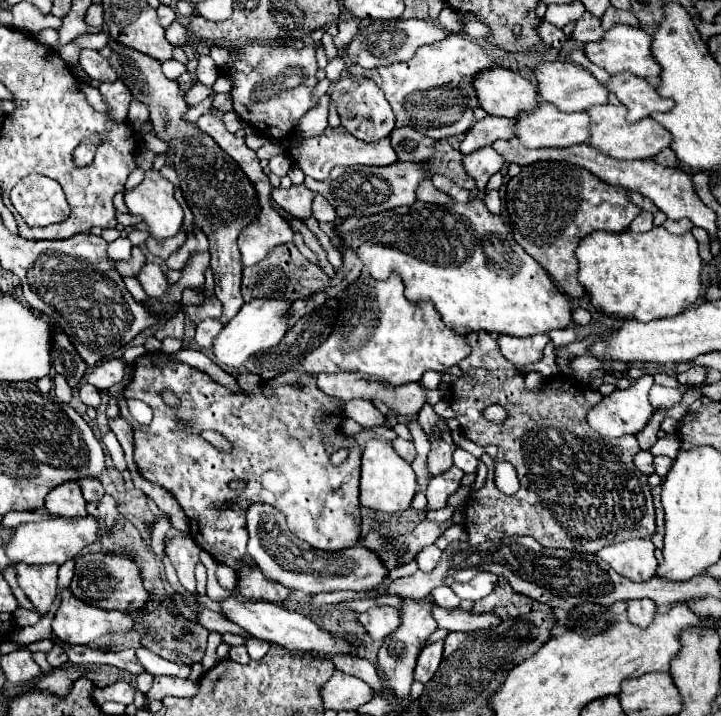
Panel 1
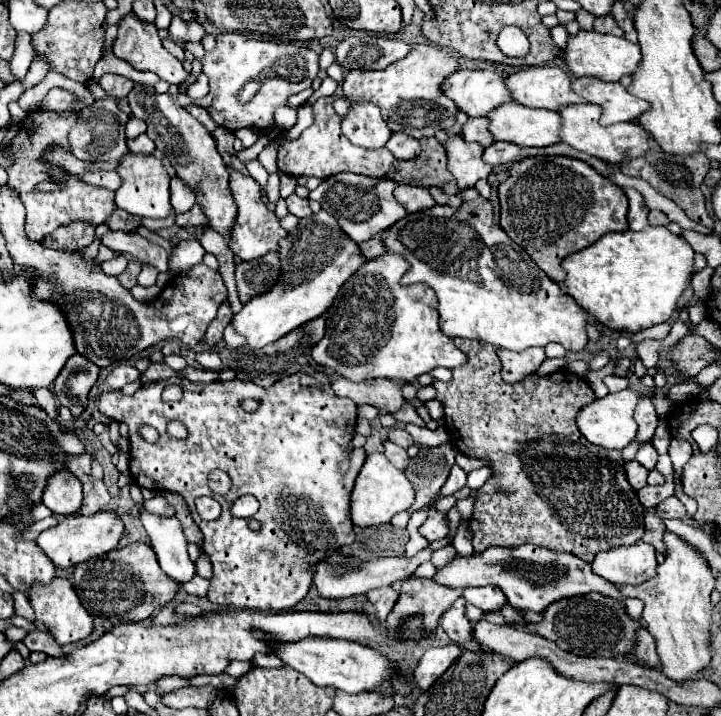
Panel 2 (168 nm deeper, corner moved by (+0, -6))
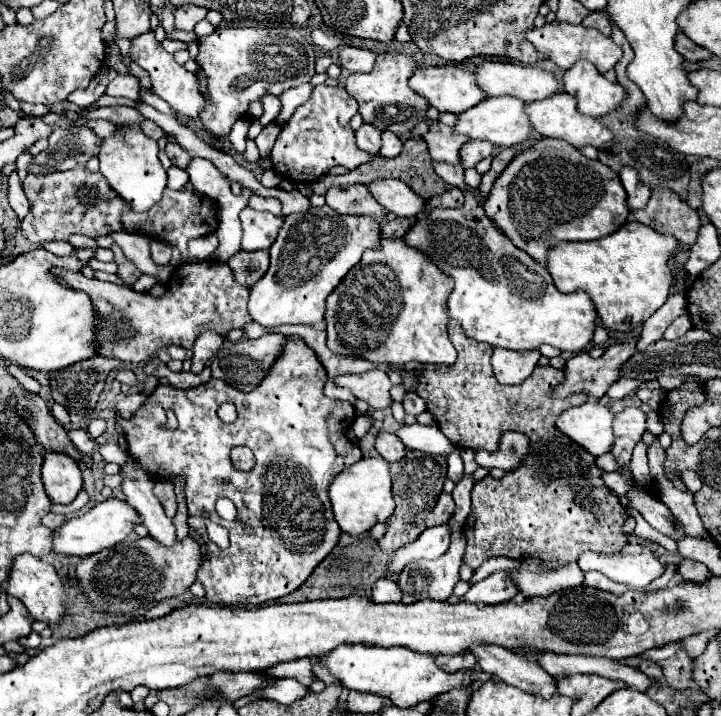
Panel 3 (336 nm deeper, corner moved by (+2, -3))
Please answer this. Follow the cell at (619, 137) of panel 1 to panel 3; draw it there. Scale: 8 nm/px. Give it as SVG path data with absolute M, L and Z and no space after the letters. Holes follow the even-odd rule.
M567 92L553 94L545 100L529 102L529 104L525 104L525 112L537 134L541 134L545 138L561 138L561 140L569 142L571 146L587 146L589 144L589 146L599 148L601 144L605 144L613 138L613 134L603 124L599 124L595 118L583 116L581 112L577 112L577 102Z

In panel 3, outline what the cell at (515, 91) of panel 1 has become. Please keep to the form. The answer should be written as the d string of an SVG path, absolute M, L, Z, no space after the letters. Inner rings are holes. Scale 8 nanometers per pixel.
M419 66L413 76L409 78L409 86L427 98L429 106L437 108L439 112L453 112L453 114L461 114L467 108L471 108L473 104L485 100L485 92L481 92L481 88L477 88L477 84L473 84L473 72L463 70L463 68L455 68L455 66Z

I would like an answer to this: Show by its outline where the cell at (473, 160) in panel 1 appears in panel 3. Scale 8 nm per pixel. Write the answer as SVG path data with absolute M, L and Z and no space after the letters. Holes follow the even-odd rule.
M433 122L429 126L429 132L425 136L421 136L427 144L429 156L437 162L449 162L449 164L459 164L459 156L457 150L461 148L461 144L467 140L465 136L453 136L453 130L441 122Z

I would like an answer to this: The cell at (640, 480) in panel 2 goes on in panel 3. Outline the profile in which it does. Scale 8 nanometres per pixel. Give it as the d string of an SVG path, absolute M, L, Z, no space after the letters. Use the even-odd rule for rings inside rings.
M617 472L601 474L601 478L603 478L605 486L609 488L609 492L615 494L615 496L619 496L619 498L625 496L625 494L633 488L633 478L629 478L629 476L621 476L621 474L617 474Z

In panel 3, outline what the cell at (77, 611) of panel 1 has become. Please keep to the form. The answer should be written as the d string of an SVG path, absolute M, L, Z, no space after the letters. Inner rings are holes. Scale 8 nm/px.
M29 554L15 556L11 570L9 570L7 594L19 598L35 620L45 620L45 622L57 624L57 622L63 622L67 616L67 600L65 600L65 588L63 588L61 578L57 576L57 572L51 564L47 564L35 556L29 556Z

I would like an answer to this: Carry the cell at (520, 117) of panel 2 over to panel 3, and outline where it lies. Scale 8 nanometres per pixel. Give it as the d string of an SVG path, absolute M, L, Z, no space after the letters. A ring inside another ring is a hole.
M513 96L485 98L479 104L475 104L473 108L469 108L457 116L457 124L453 126L453 132L469 136L473 140L487 140L499 148L517 146L523 140L531 138L531 134L533 134L533 128L529 128L529 118L523 112L523 104L525 104L523 100L517 100Z

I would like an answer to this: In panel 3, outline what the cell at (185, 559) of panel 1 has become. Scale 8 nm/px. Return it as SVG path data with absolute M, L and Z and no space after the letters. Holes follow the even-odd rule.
M127 456L127 462L121 466L121 478L121 490L125 494L125 500L141 514L149 536L165 546L171 546L177 540L175 526L171 518L165 516L159 500L153 494L155 482L151 480L151 476L141 468L139 462Z

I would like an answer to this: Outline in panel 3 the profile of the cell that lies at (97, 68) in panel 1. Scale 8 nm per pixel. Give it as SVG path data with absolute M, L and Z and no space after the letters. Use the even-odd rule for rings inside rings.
M115 76L107 86L109 96L125 96L131 100L139 98L139 80L133 76Z

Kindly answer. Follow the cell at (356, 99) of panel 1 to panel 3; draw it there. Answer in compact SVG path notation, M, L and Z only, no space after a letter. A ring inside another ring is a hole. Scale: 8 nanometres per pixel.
M363 124L355 132L355 138L357 138L357 146L363 152L367 152L367 154L379 154L379 148L381 148L381 130L373 128L371 124Z

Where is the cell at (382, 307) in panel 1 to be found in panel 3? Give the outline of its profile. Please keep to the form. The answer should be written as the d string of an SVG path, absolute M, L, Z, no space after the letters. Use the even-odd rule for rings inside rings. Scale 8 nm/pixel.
M383 238L381 246L367 250L359 264L343 278L327 300L327 346L335 354L365 358L369 362L387 362L403 366L411 360L423 364L453 364L457 352L447 336L447 300L453 292L453 280L417 248L405 244L405 238Z

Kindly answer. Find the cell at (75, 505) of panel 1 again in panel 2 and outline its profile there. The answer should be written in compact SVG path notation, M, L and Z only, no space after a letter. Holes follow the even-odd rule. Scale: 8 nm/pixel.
M59 471L59 475L51 477L51 487L47 487L47 495L43 495L43 503L55 515L77 513L81 501L83 501L81 483L71 471Z

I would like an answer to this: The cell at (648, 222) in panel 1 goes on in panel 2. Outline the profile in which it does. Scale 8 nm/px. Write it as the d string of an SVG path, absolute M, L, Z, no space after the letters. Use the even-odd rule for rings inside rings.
M627 189L625 193L629 197L629 229L643 231L645 227L649 227L649 221L647 221L649 209L643 203L643 197L635 189Z

